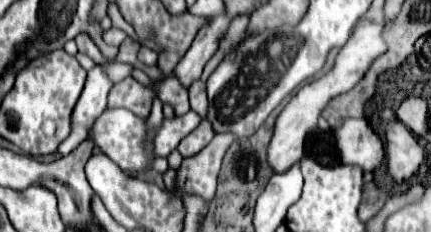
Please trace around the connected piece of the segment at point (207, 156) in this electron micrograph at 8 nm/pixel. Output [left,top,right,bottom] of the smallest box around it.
[177,135,233,201]

